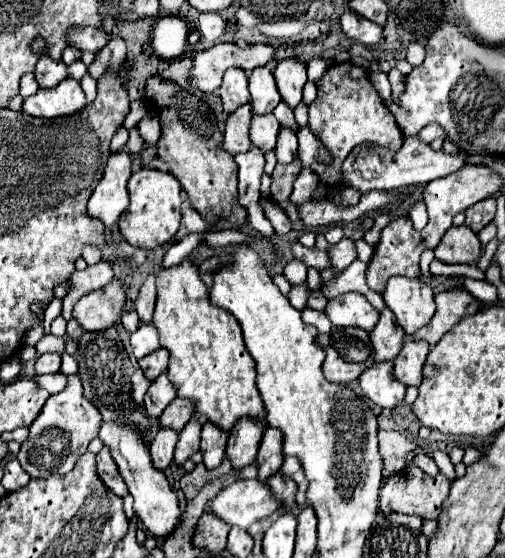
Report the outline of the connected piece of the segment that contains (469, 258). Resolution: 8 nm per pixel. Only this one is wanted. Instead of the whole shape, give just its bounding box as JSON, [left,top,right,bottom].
[434,226,482,264]

